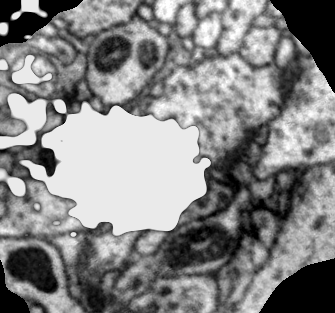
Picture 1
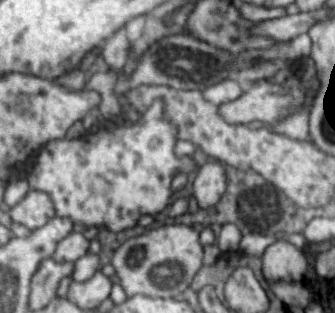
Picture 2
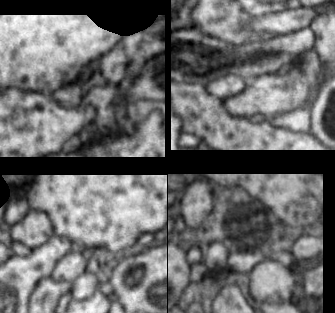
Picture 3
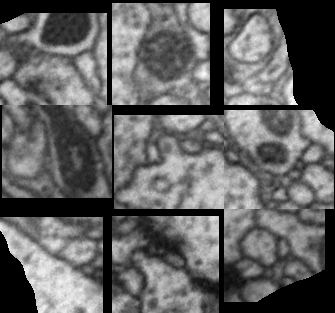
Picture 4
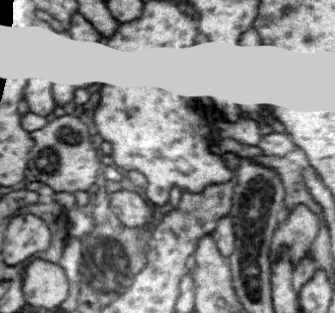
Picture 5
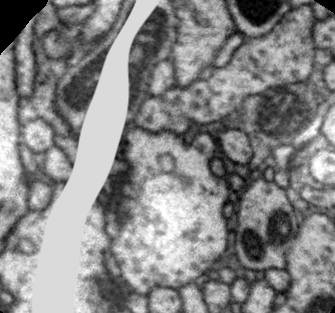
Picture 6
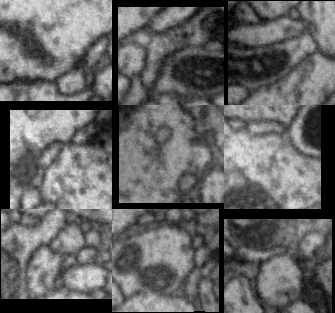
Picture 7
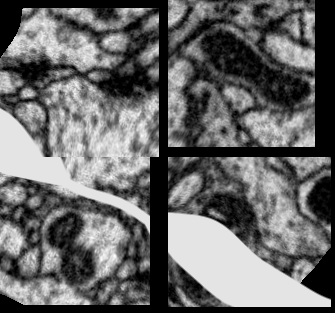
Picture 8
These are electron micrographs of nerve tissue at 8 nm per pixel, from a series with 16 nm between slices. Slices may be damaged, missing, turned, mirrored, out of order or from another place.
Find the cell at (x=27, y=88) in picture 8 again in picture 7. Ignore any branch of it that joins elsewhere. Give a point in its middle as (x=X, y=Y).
(x=32, y=197)

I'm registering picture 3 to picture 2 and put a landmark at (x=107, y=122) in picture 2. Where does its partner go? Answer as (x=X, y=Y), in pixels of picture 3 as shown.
(x=104, y=136)

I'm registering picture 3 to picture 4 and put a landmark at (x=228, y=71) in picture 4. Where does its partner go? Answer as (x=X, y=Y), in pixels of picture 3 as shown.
(x=215, y=275)

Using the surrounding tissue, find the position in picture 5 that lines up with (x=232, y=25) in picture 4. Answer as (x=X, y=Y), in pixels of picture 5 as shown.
(x=34, y=267)

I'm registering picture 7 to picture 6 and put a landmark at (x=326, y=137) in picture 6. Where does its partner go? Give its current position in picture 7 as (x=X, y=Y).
(x=259, y=273)

